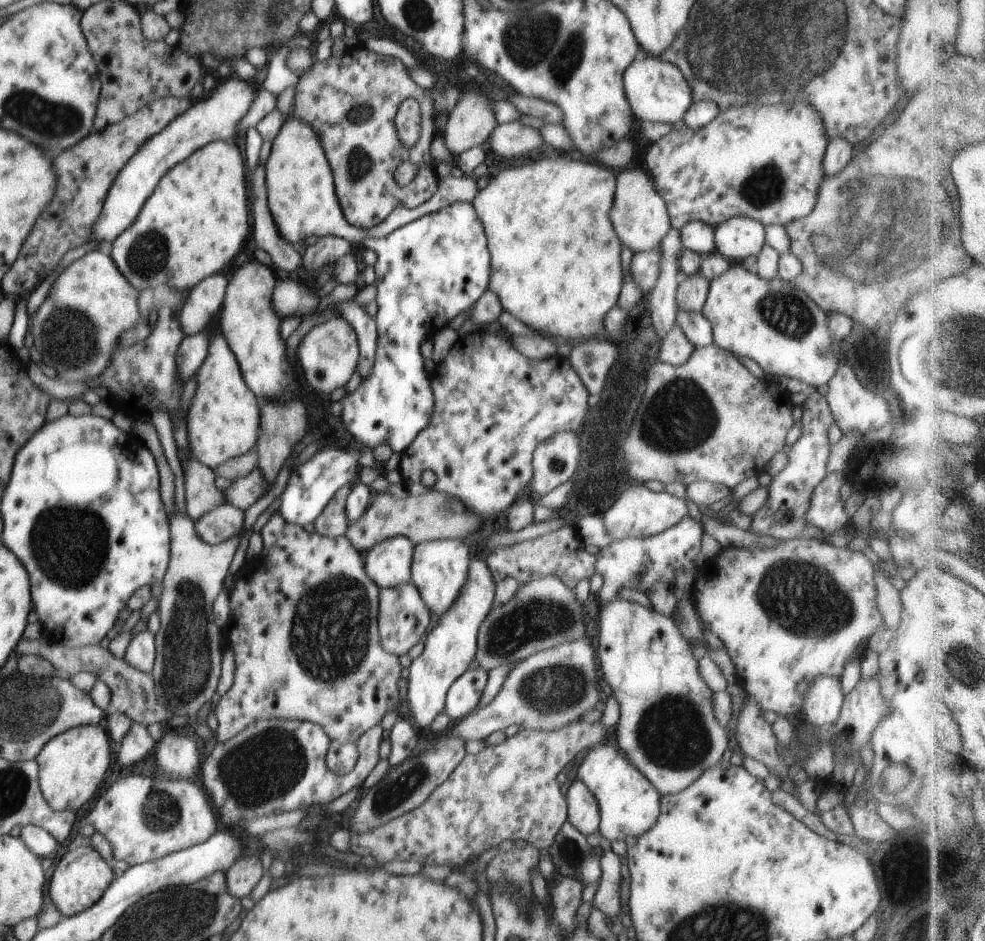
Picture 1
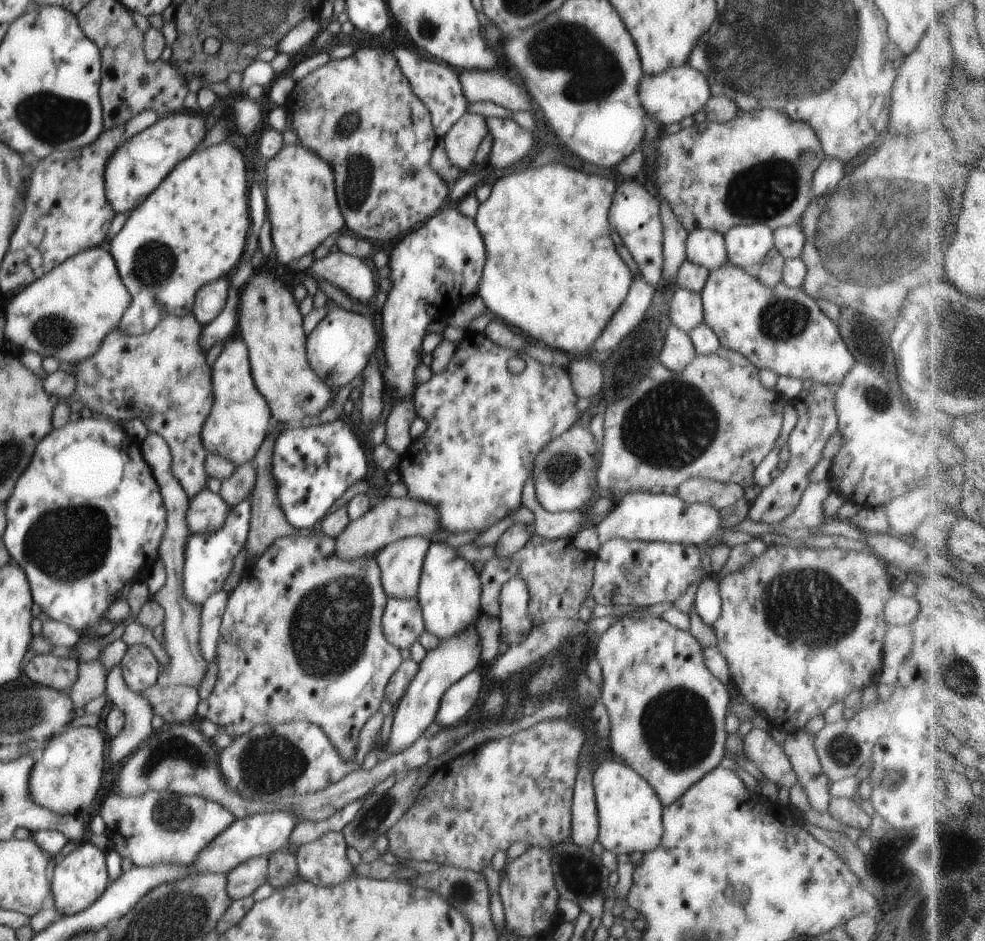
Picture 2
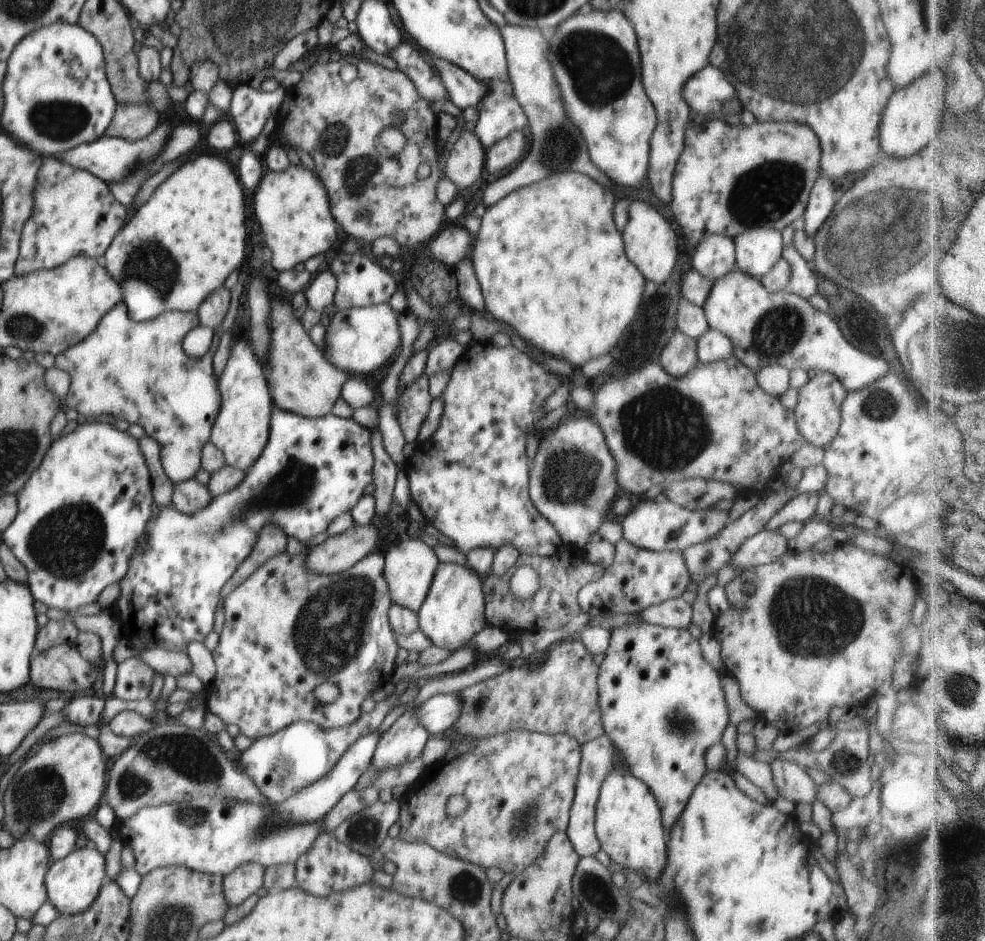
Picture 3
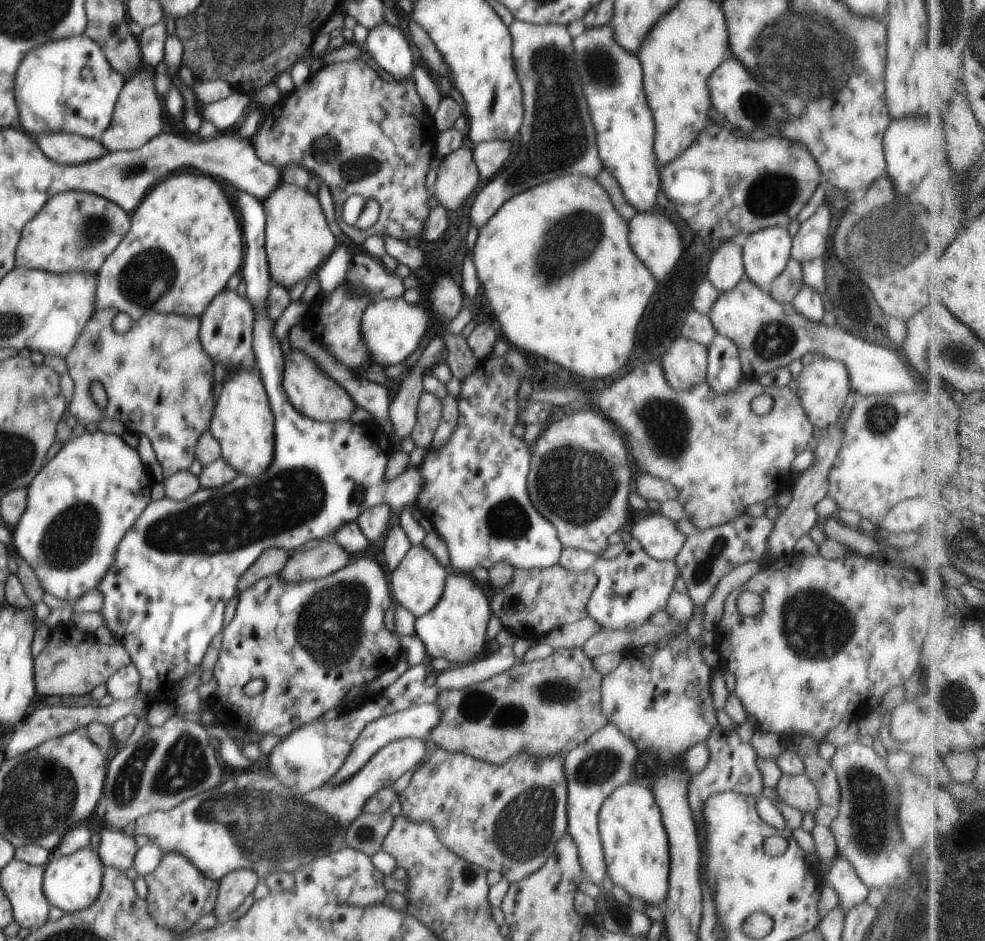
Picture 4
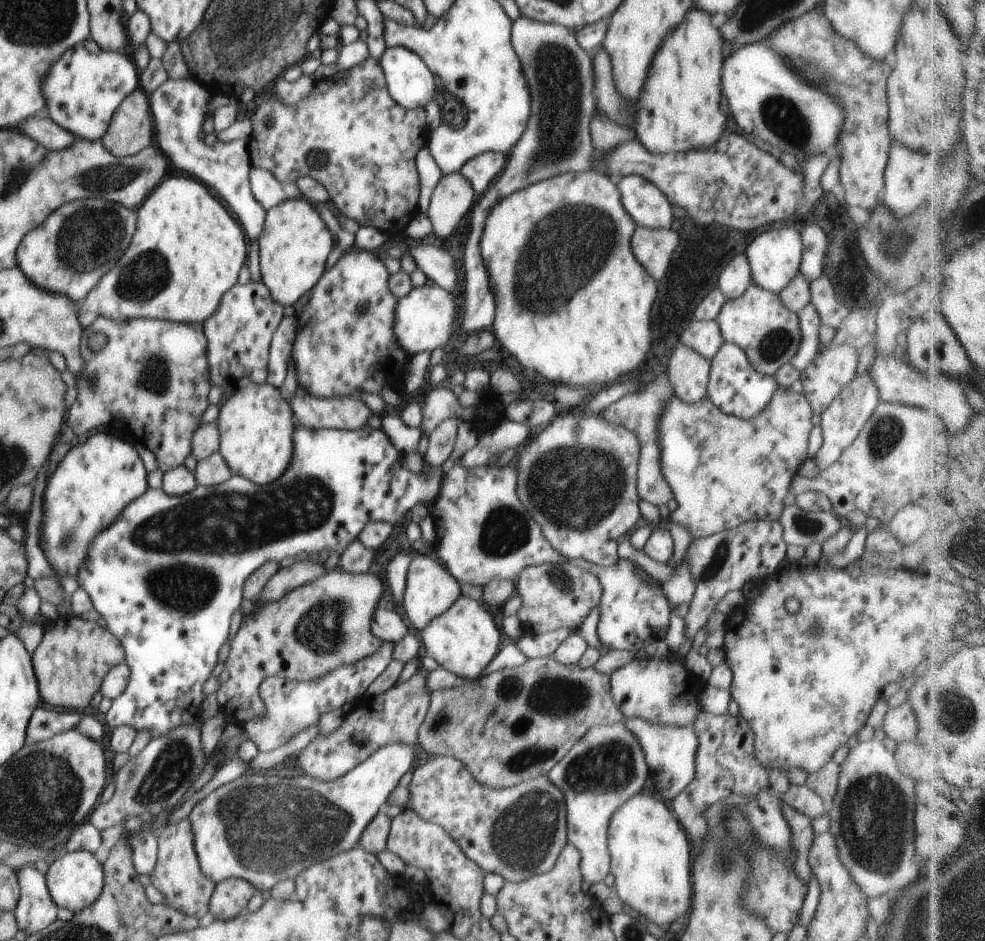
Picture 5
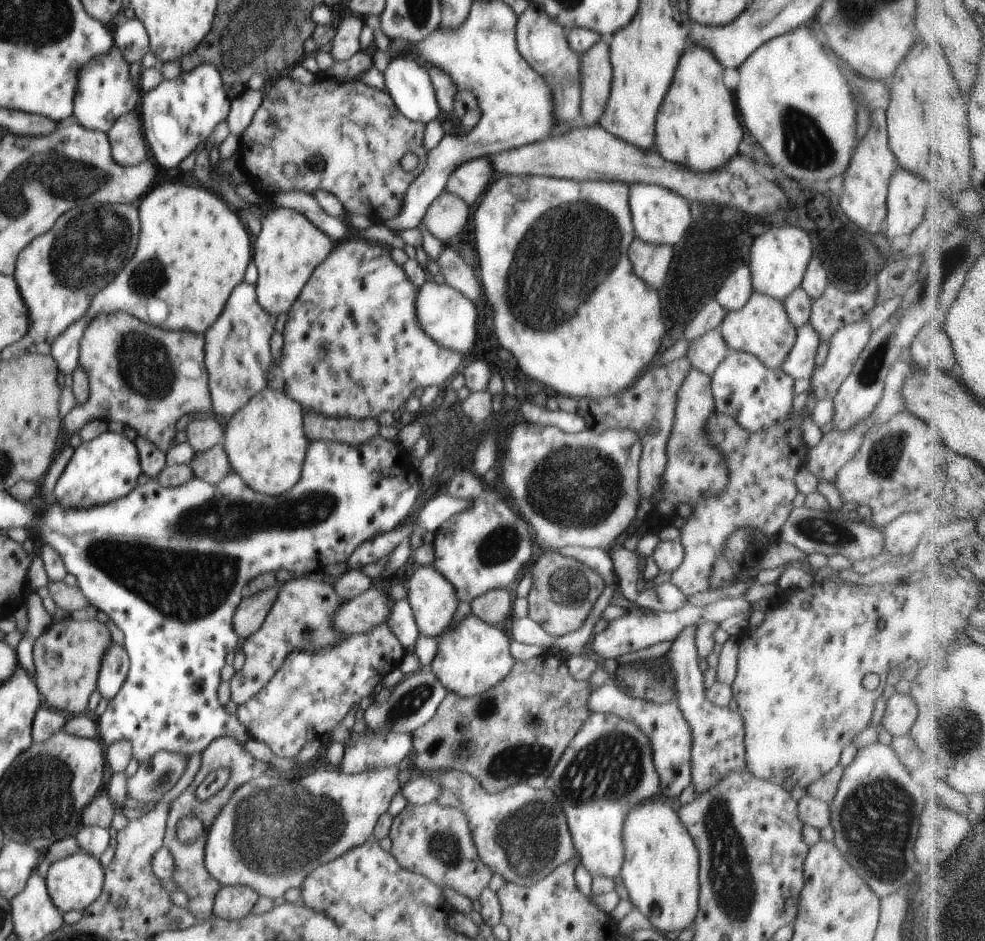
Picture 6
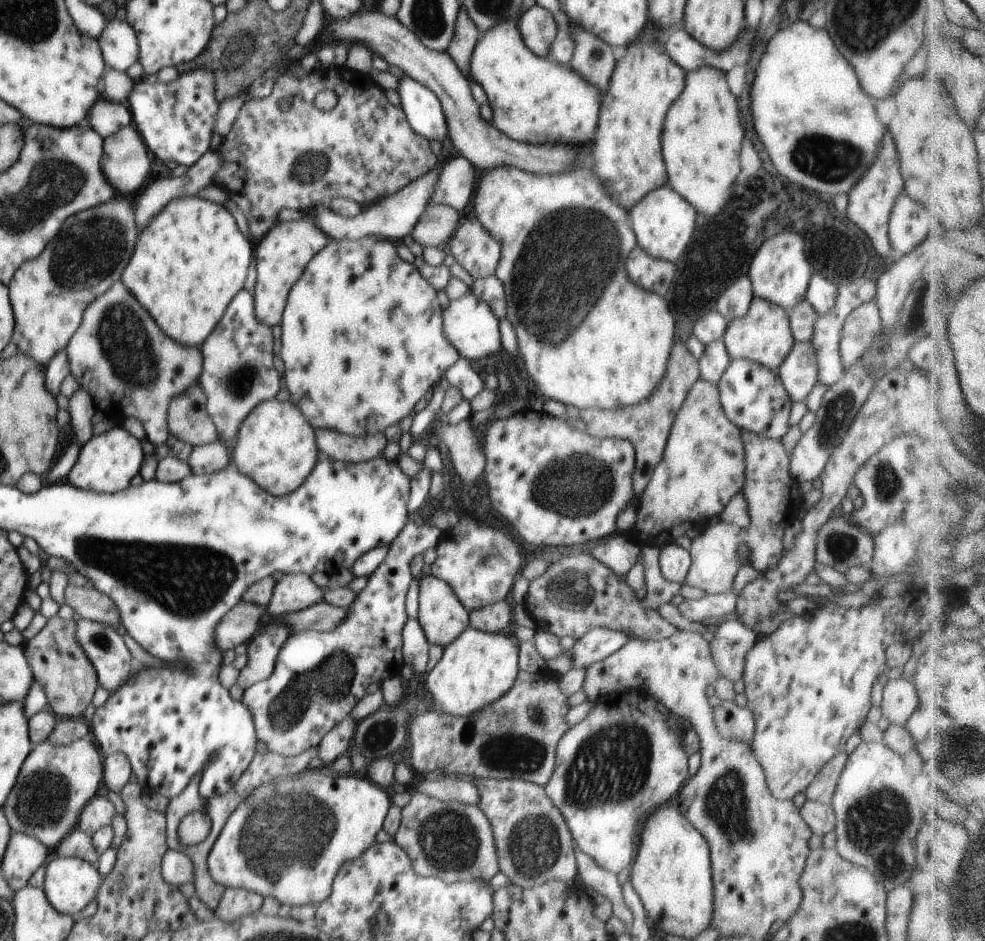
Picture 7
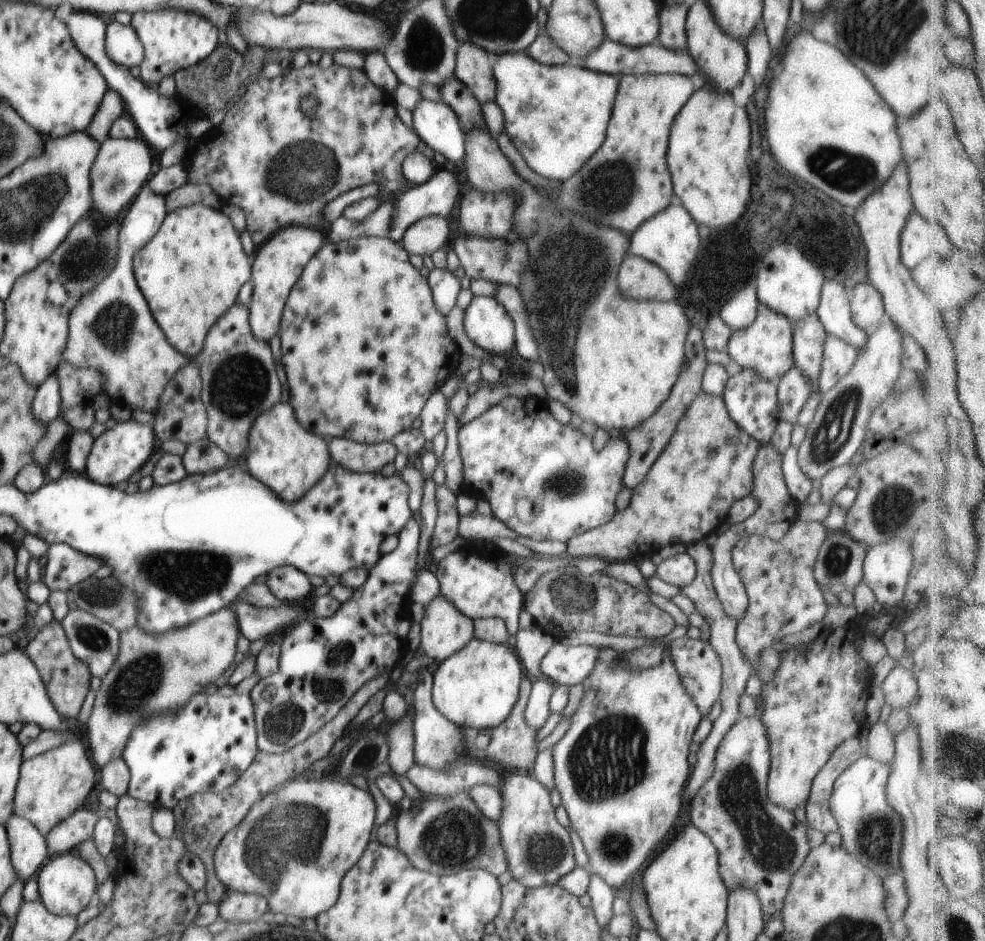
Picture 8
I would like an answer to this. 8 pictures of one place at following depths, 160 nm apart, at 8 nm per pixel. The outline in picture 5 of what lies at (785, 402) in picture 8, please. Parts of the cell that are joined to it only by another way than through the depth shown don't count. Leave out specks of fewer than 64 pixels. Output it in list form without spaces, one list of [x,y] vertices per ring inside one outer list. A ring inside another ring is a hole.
[[[812,304],[804,306],[797,314],[800,328],[800,346],[796,356],[792,356],[790,364],[798,371],[804,370],[809,366],[819,352],[819,330],[821,321]]]

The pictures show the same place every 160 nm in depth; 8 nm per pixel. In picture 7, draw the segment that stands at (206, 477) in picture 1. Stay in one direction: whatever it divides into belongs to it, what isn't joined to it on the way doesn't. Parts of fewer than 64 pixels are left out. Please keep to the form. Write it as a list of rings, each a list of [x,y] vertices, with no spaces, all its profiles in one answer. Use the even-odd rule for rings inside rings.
[[[121,281],[116,282],[84,310],[82,323],[65,350],[69,374],[74,376],[80,387],[93,397],[95,407],[108,416],[117,416],[120,420],[128,418],[140,420],[146,431],[145,439],[155,447],[168,440],[170,421],[167,413],[170,400],[199,383],[201,350],[182,346],[169,338]]]

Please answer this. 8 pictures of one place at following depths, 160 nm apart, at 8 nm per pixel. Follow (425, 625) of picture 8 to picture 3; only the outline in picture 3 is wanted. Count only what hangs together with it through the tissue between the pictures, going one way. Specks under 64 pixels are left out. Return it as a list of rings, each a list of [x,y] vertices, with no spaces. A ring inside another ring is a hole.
[[[403,537],[399,543],[390,548],[385,554],[385,565],[383,575],[389,586],[390,596],[393,603],[401,607],[408,607],[410,610],[418,612],[424,599],[427,597],[428,589],[432,584],[434,573],[439,558],[435,551],[422,539]]]

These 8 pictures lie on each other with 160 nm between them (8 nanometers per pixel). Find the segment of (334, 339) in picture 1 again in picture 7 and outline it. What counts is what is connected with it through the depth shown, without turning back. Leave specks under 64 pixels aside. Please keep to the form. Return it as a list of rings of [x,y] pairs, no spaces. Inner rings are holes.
[[[467,292],[464,296],[450,300],[442,312],[444,324],[444,336],[452,342],[459,356],[466,356],[468,360],[480,360],[496,354],[502,347],[500,334],[500,322],[494,316],[494,310],[484,300],[476,298],[474,294]]]

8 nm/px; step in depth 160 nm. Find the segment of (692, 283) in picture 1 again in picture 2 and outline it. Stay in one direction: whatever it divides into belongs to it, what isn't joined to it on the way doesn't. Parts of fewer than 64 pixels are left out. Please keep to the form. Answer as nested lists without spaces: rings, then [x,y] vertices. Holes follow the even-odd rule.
[[[675,286],[669,317],[672,324],[680,330],[688,334],[692,332],[698,324],[705,322],[699,294],[688,288]]]

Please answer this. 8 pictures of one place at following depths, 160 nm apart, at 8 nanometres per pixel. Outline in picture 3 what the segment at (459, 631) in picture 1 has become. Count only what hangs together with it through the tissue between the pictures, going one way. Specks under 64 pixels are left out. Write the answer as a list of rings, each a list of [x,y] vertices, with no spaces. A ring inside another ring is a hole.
[[[418,706],[406,710],[381,734],[371,764],[375,769],[403,765],[422,755],[429,732],[417,717]]]

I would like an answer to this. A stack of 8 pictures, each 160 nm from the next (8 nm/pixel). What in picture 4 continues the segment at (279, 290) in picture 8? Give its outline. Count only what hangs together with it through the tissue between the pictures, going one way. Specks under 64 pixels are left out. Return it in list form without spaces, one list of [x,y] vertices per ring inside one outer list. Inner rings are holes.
[[[296,183],[280,184],[262,201],[265,212],[265,249],[271,277],[288,290],[312,273],[336,249],[336,238],[320,207],[318,197]]]

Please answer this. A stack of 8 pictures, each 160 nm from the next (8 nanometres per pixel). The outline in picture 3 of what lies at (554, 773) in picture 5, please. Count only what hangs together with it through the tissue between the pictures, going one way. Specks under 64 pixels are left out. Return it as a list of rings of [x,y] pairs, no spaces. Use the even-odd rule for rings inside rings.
[[[600,735],[581,745],[581,761],[575,786],[575,797],[570,807],[569,823],[565,830],[579,857],[594,857],[601,849],[595,833],[595,808],[602,781],[614,769],[612,762],[614,762],[614,745],[608,735]]]

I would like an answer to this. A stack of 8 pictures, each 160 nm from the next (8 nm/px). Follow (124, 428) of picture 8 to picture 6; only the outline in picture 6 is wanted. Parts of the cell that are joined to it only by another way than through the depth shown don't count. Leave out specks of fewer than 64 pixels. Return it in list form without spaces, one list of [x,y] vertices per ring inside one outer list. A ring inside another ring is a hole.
[[[106,431],[75,449],[60,479],[56,482],[53,498],[64,508],[92,508],[114,502],[130,494],[142,474],[140,456],[135,442],[122,433]]]

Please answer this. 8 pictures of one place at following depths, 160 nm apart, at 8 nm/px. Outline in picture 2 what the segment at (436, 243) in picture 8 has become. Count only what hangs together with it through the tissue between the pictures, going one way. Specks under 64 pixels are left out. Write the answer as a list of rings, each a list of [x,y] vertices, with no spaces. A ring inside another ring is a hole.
[[[466,112],[444,136],[444,145],[450,162],[462,173],[475,169],[474,154],[484,136],[489,134],[484,116]]]

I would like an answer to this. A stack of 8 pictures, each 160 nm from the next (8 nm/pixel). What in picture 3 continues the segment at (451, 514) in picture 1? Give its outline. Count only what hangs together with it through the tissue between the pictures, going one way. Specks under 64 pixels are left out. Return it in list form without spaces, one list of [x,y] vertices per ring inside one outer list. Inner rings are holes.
[[[354,523],[348,527],[342,534],[329,535],[319,545],[308,550],[305,563],[307,569],[318,574],[336,574],[349,568],[352,568],[359,560],[368,556],[380,542],[380,528],[372,523],[361,525]]]

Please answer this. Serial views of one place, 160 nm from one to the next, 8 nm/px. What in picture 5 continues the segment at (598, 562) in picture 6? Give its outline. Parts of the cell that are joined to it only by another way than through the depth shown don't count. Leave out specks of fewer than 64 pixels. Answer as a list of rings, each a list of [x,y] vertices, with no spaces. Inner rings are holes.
[[[565,558],[564,562],[590,571],[600,581],[602,594],[597,634],[604,646],[612,650],[637,652],[649,643],[666,638],[671,617],[669,599],[660,583],[644,582],[644,578],[638,578],[638,565],[632,560],[620,558],[614,566],[600,566],[584,558]]]

